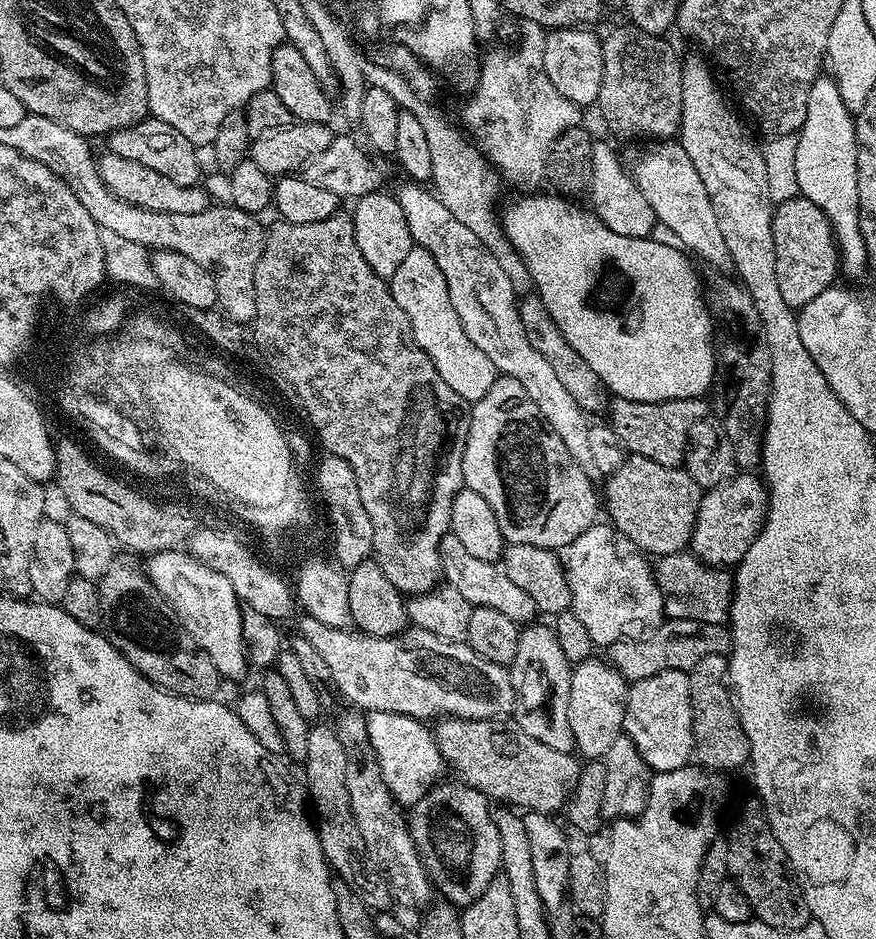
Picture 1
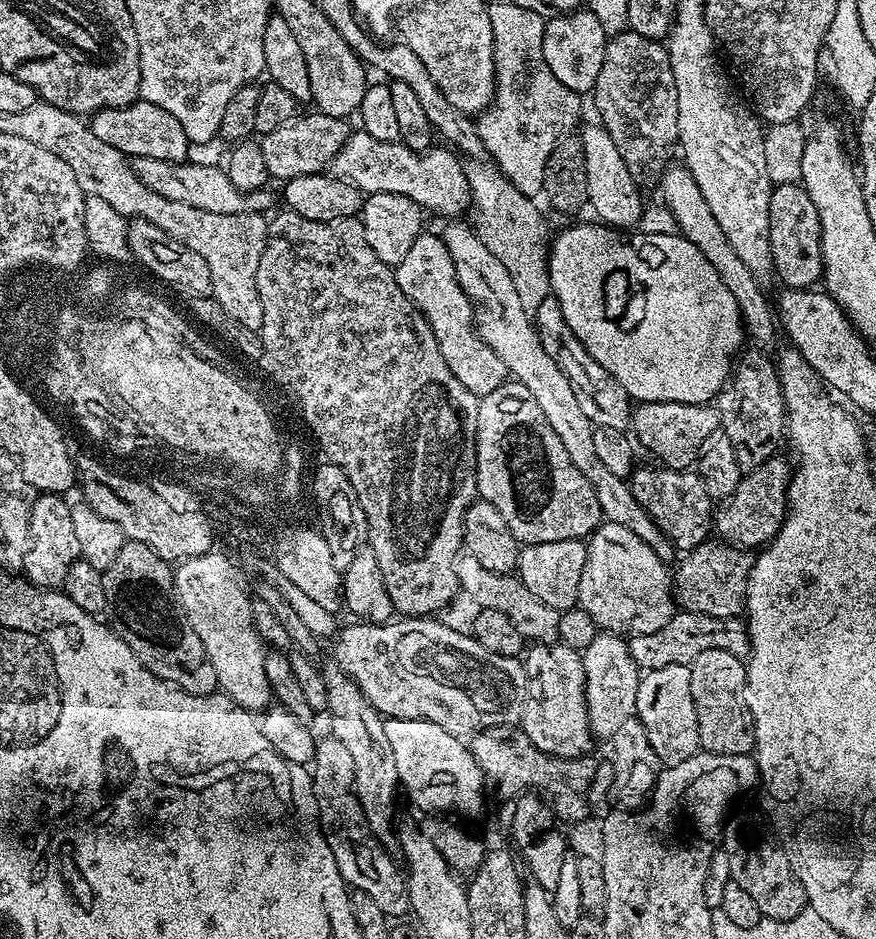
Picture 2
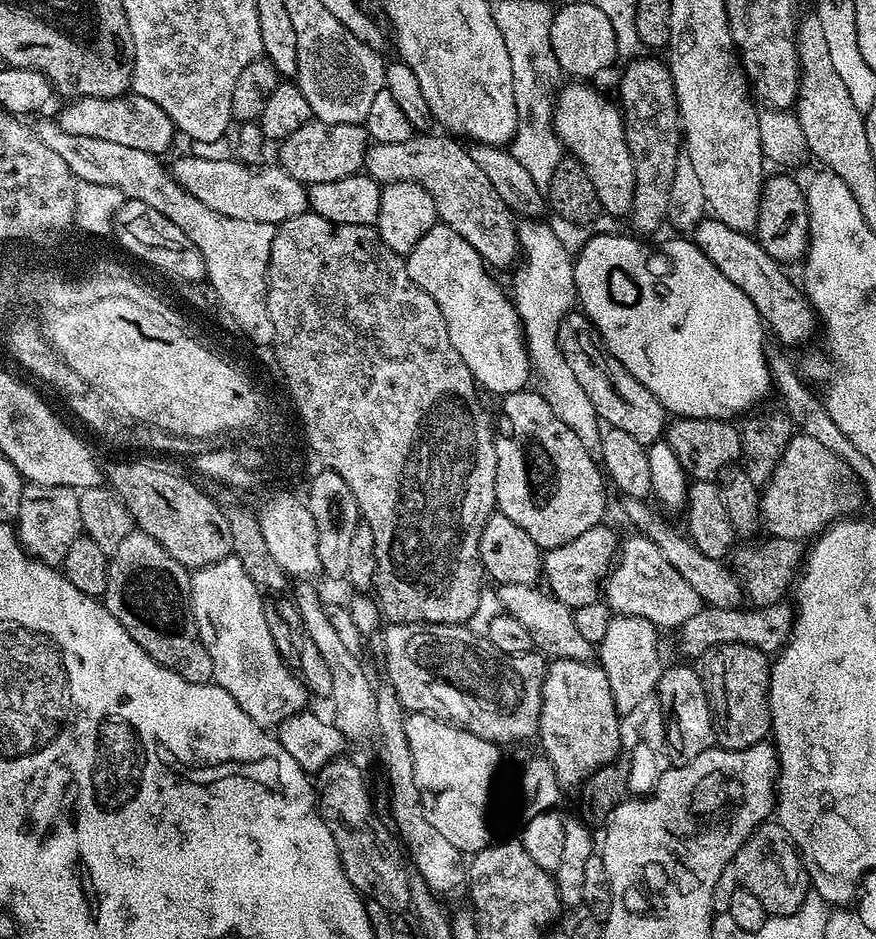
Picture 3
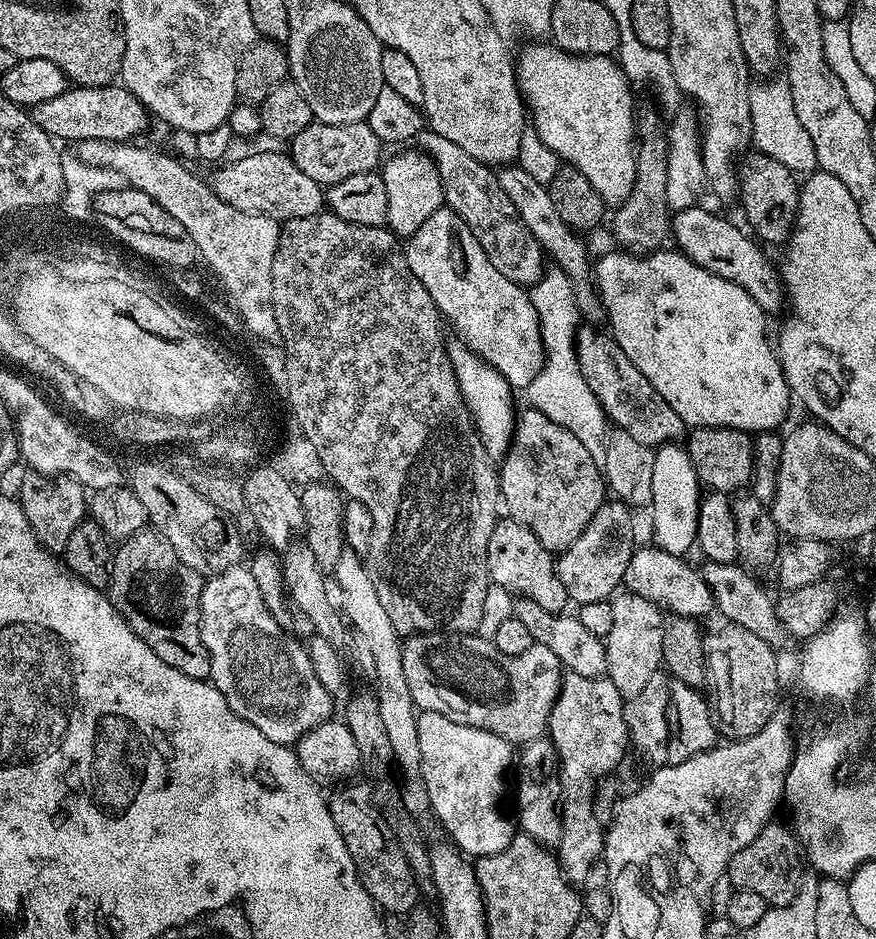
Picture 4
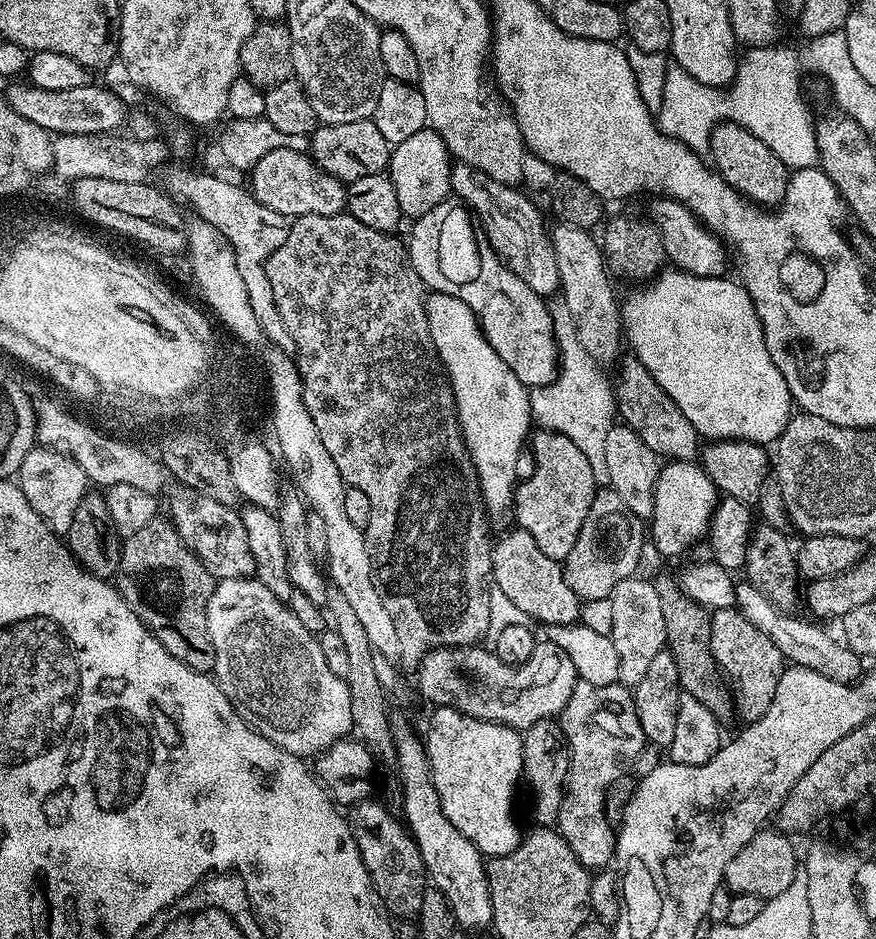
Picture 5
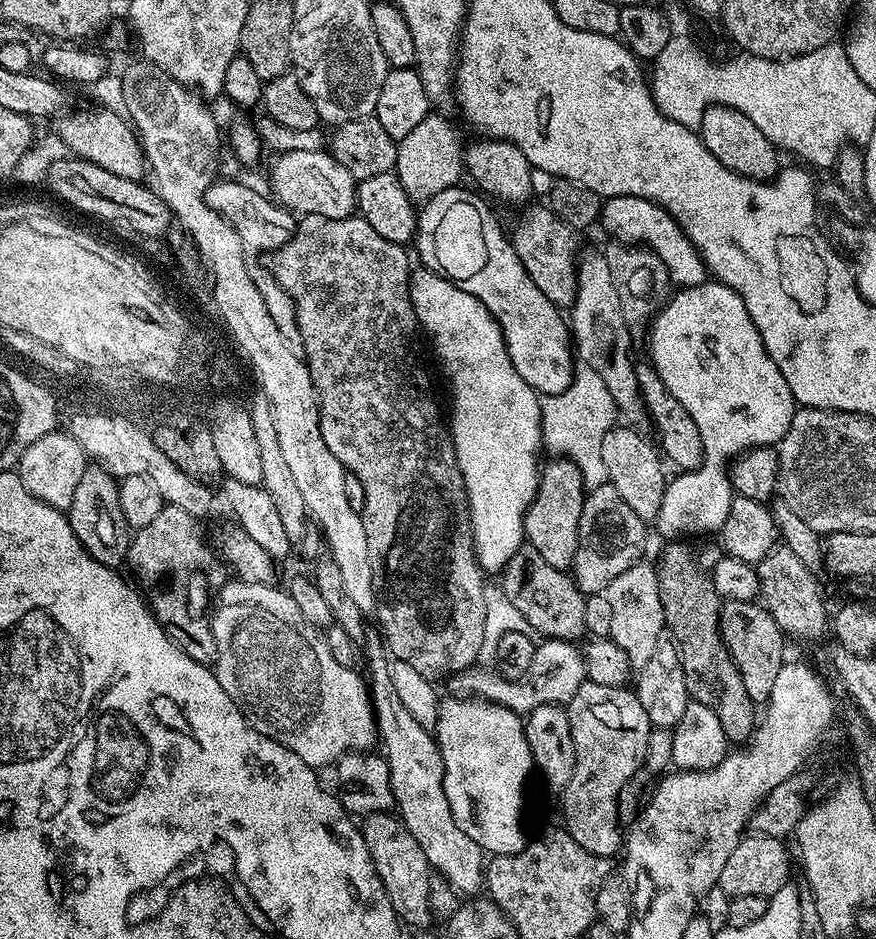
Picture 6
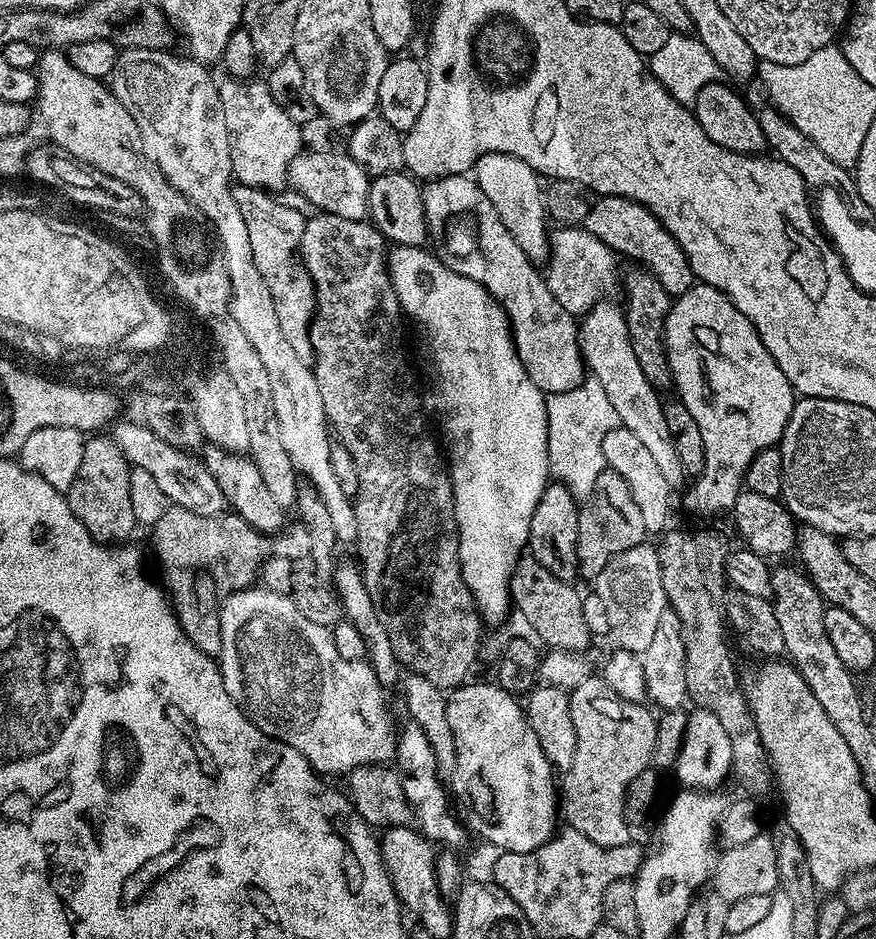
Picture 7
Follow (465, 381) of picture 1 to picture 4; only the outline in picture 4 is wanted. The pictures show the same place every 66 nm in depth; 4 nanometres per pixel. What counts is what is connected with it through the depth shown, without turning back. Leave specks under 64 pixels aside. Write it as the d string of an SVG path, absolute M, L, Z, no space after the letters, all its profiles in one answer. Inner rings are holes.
M447 206L430 214L430 218L426 218L422 226L418 226L416 233L407 237L406 244L408 265L414 278L418 278L422 286L426 286L441 317L456 327L457 334L461 336L457 337L481 360L498 370L498 374L502 374L502 378L506 378L506 382L514 390L526 390L544 365L540 323L531 295L521 285L510 282L506 274L498 274L498 270L494 270L480 243L472 239L472 231L465 226L462 218L458 218L458 214L454 214Z

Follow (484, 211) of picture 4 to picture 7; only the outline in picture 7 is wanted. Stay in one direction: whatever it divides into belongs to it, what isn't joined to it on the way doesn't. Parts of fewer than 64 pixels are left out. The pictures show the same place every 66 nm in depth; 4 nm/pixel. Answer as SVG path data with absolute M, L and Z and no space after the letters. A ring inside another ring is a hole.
M560 226L551 233L550 251L542 275L557 302L572 316L583 318L594 305L605 299L604 292L610 291L615 284L617 287L616 260L617 253L585 227Z

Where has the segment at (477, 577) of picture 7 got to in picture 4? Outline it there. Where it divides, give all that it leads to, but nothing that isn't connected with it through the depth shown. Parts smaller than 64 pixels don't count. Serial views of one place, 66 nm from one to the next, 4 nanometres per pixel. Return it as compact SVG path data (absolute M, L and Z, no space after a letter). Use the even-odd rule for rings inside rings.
M453 343L448 350L448 357L454 366L458 378L458 386L462 390L462 398L472 415L476 433L486 454L490 458L503 458L512 446L512 431L516 429L517 409L512 409L514 389L485 360L481 360L463 343Z

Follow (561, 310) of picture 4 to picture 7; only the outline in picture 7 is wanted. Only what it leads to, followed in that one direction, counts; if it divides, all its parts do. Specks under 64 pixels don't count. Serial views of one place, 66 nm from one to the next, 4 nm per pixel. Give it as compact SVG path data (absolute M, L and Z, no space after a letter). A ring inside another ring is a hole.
M586 378L574 390L545 395L548 419L548 470L551 479L564 484L566 490L578 502L582 502L594 490L598 474L606 470L602 442L610 430L621 427L613 404L606 398L600 381Z

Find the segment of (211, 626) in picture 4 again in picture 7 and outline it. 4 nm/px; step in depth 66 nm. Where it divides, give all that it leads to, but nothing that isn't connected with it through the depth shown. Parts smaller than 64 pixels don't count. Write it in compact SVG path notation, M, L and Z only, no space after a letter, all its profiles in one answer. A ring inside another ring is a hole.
M253 586L244 588L241 592L227 593L223 600L224 605L221 603L218 608L220 614L218 663L222 682L226 686L226 694L230 694L232 701L244 711L244 715L252 723L258 726L258 730L262 730L268 736L272 736L284 744L294 746L294 750L298 750L298 754L302 754L306 758L306 762L310 762L310 766L317 774L328 774L324 772L347 774L354 771L358 766L366 766L367 764L387 765L395 757L398 728L397 725L392 725L392 716L388 713L388 700L384 697L385 685L381 684L380 679L376 677L371 664L364 660L348 662L346 658L342 658L342 654L338 654L338 650L334 650L334 638L331 631L315 622L310 622L306 615L299 610L291 595L274 593L263 586Z

